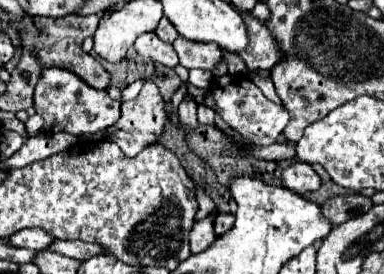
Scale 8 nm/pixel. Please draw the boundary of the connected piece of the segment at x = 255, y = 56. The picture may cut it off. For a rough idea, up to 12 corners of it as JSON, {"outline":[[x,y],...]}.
{"outline":[[248,22],[250,44],[240,52],[248,70],[272,70],[282,58],[270,30]]}

